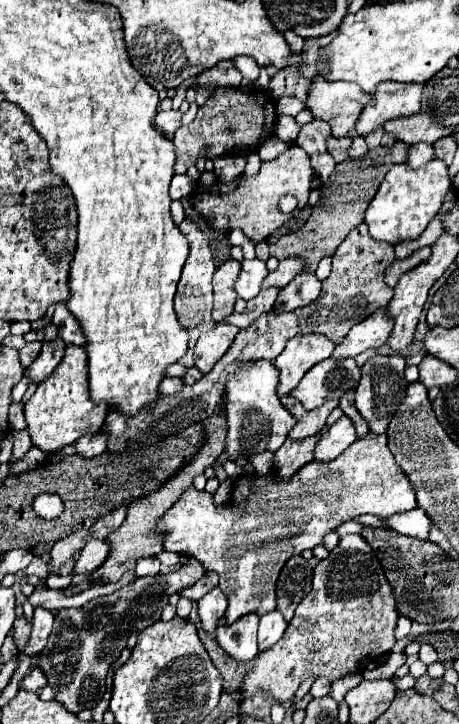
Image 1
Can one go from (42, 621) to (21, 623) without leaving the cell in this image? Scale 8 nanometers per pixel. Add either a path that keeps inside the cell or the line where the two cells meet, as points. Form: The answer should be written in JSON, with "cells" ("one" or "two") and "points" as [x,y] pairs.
{"cells":"two","points":[[20,652],[24,649],[24,646],[26,645],[28,638],[30,637],[30,630],[32,629],[31,621]]}

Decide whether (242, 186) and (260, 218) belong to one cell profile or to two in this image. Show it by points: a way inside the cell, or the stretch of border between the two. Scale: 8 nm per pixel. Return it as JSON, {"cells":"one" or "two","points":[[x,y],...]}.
{"cells":"one","points":[[252,202]]}

